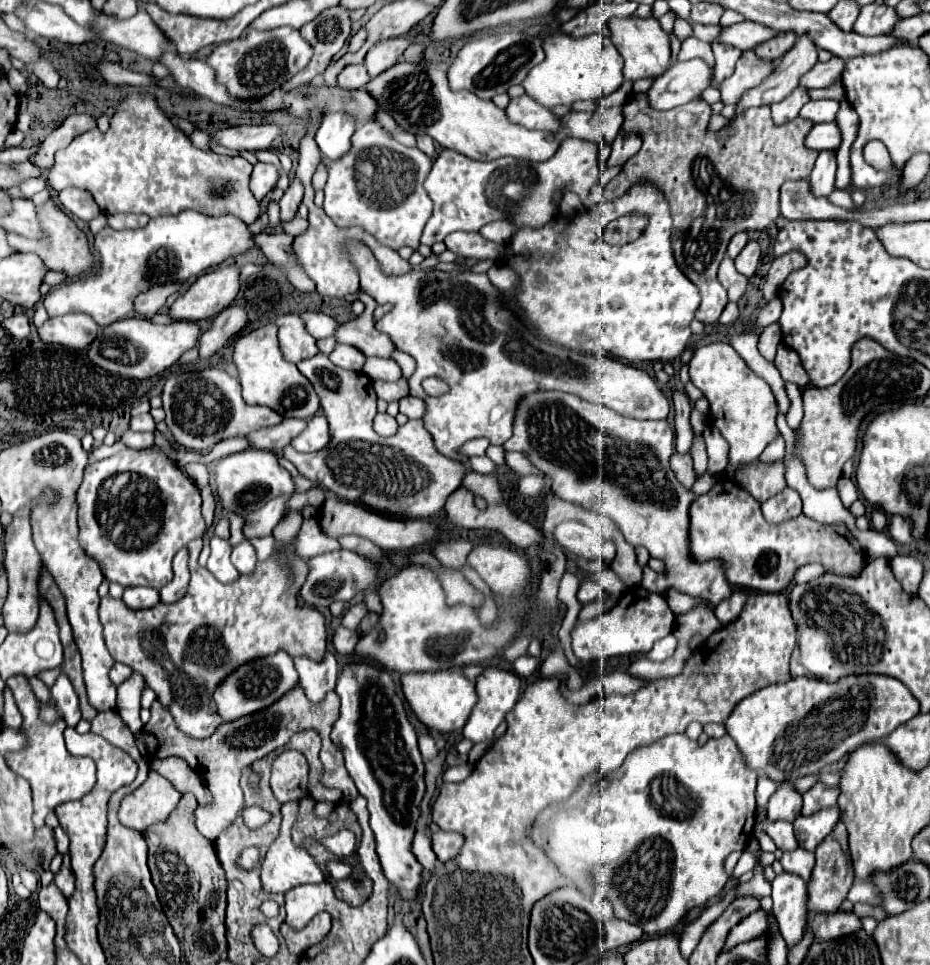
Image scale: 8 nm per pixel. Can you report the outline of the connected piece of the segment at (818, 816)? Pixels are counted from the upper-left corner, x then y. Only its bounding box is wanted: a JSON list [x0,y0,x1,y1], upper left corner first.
[793,808,839,852]

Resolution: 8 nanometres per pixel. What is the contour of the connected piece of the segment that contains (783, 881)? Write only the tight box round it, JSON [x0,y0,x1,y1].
[773,872,807,948]

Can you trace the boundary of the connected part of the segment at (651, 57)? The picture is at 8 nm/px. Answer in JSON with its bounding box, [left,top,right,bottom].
[611,18,671,80]

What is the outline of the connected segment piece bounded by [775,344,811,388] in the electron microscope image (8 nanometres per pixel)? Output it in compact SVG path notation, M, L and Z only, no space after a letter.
M779 344L779 348L777 348L775 366L779 368L779 372L781 372L781 376L783 376L785 382L793 382L799 388L805 388L811 382L807 370L801 364L799 354L793 348L785 346L785 344Z

